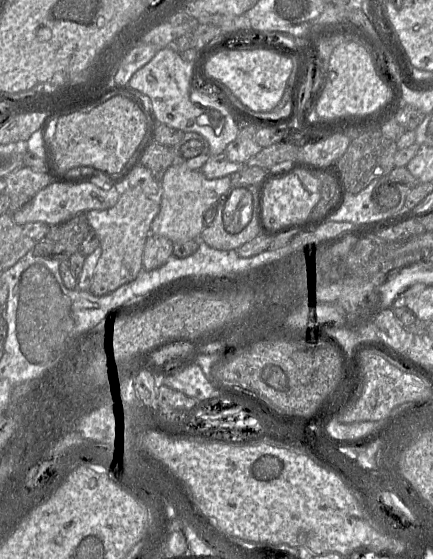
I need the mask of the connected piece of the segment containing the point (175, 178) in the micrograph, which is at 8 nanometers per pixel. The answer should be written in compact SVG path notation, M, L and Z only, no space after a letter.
M171 165L160 181L159 213L151 223L150 234L166 237L172 243L189 240L198 242L202 230L216 215L219 199L231 187L232 182L228 176L207 179L200 170Z

